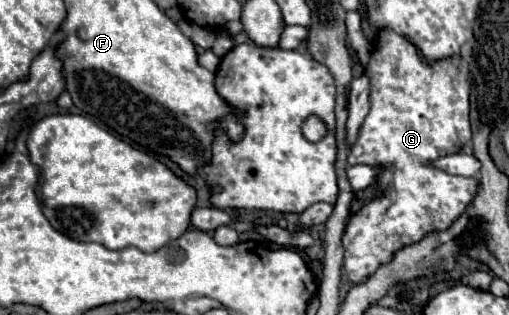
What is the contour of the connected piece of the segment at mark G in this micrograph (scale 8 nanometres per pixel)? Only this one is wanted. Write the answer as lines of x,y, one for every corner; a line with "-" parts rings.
382,29
378,33
374,51
368,63
368,77
372,83
370,91
370,113
366,115
356,143
350,147
348,163
368,163
368,165
384,165
384,173
378,175
378,187
382,189
382,197
364,205
358,213
352,215
348,227
342,237
344,245
344,271
352,283
362,283
376,269
394,259
394,253
418,243
430,231
446,231
452,221
456,221
464,209
470,205
478,191
478,179
448,175
444,171
436,171
426,165
428,159
436,159
442,155
452,155
462,149
462,145
470,139
472,129
468,121
470,111
470,69
468,63
460,57
440,59
436,63
426,63
420,59
418,49
406,41
402,35

